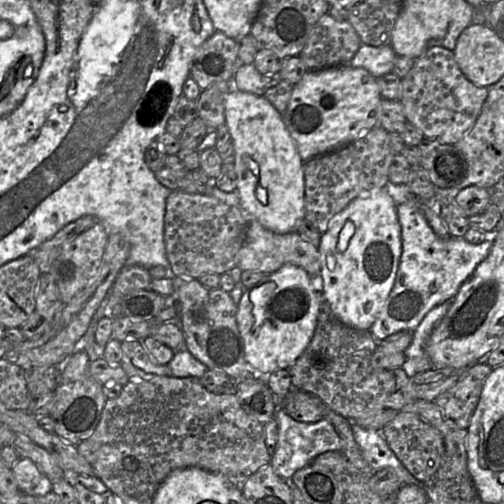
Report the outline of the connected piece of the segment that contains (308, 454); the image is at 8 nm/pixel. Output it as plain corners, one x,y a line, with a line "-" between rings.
283,408
278,409
275,418
278,423
279,439
271,463
274,471
284,480
290,480
297,470
313,464
320,454
342,449
342,440
327,418
315,423
299,422
291,418

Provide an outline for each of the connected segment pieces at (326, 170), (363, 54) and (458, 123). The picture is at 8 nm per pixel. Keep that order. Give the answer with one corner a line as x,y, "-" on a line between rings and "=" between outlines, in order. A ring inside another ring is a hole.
380,125
365,132
355,141
341,148
323,154
303,163
305,181
305,219
311,222
322,234
330,223
330,220
338,212
343,210
361,192
368,192
374,188
384,188
387,184
406,185
409,181
412,166
401,153
394,153
389,145
388,132
=
362,43
349,65
363,68
377,78
392,73
396,57
390,45
370,46
=
430,46
415,59
412,69
401,79
399,101
406,120
418,128
425,138
454,145
473,127
487,96
487,88
474,85
465,77
453,51
442,46

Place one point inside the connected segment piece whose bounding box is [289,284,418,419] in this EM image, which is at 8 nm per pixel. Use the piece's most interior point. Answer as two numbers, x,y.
336,367

